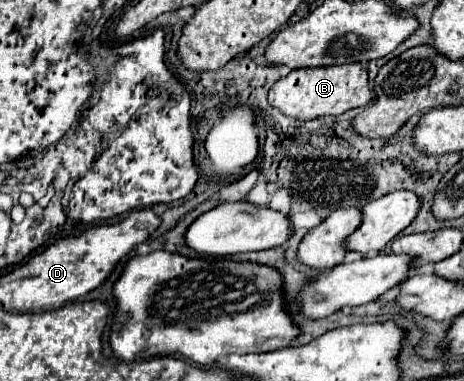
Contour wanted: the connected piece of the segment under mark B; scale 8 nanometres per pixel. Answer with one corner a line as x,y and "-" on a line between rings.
343,64
327,68
299,68
279,78
269,90
269,104
289,118
313,120
319,116
339,116
351,108
367,106
371,102
367,68
363,64

